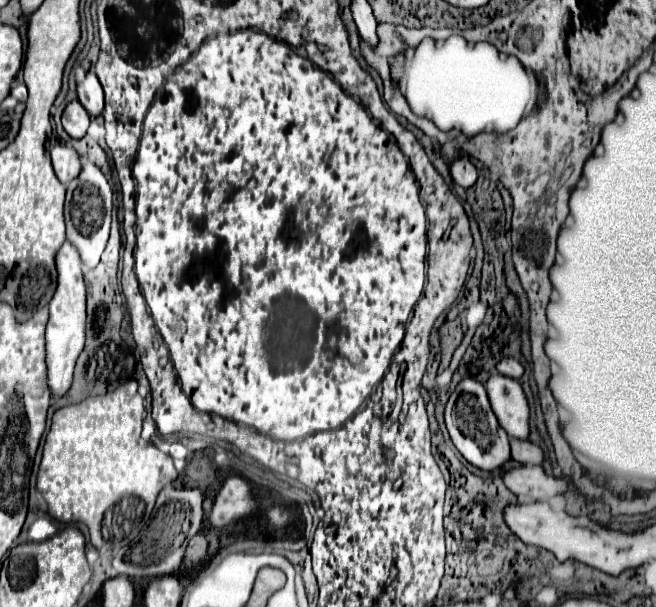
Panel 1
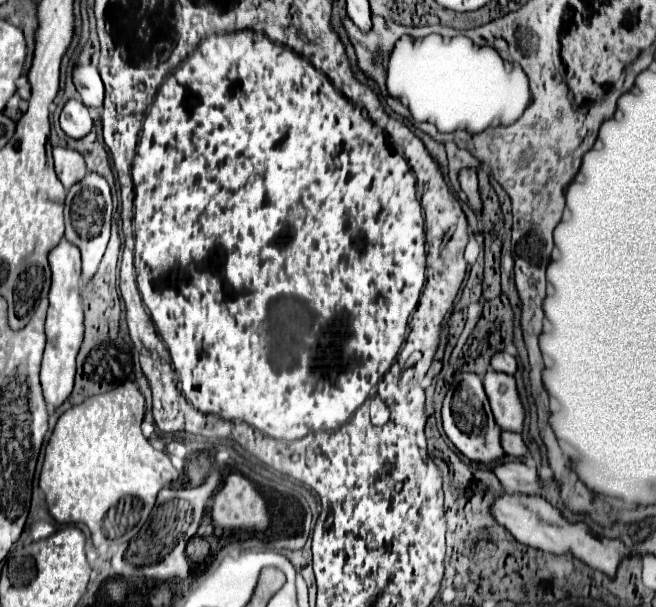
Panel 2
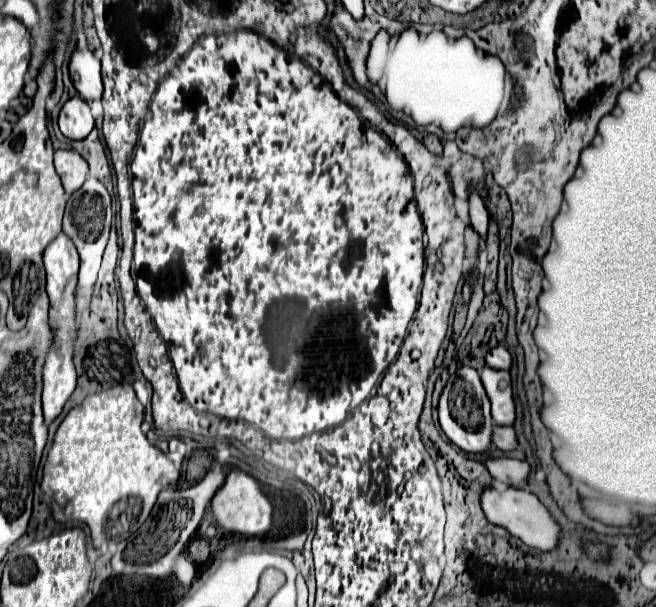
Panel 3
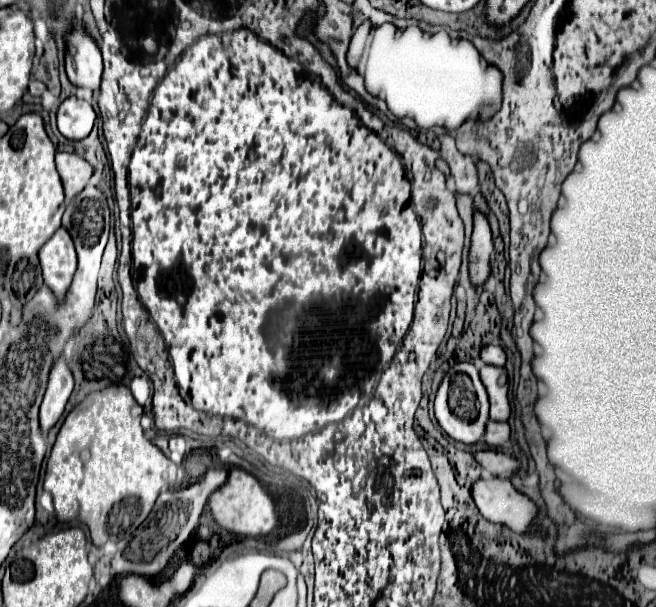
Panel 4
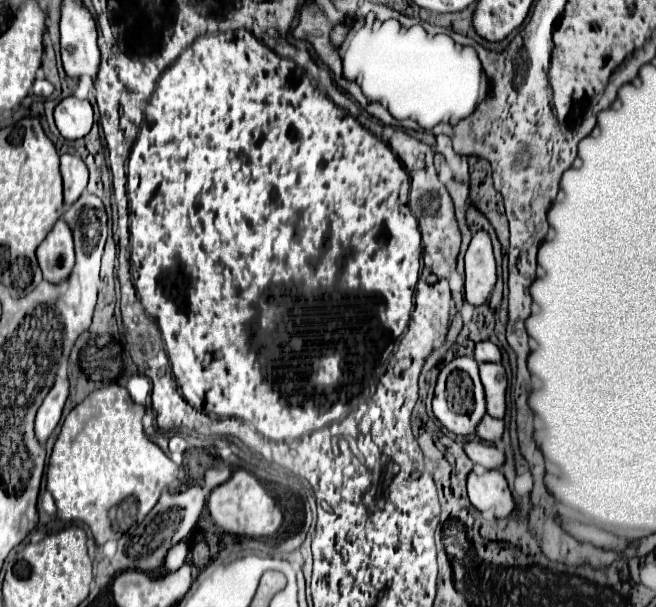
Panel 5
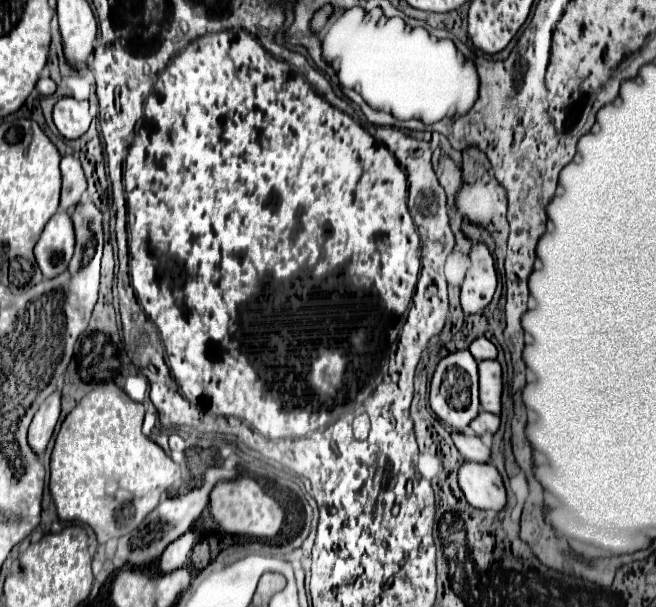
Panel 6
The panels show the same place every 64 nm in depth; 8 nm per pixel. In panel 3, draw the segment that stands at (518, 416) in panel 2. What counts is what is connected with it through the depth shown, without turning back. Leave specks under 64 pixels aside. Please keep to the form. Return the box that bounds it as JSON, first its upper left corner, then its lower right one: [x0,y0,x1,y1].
[482,368,516,426]

